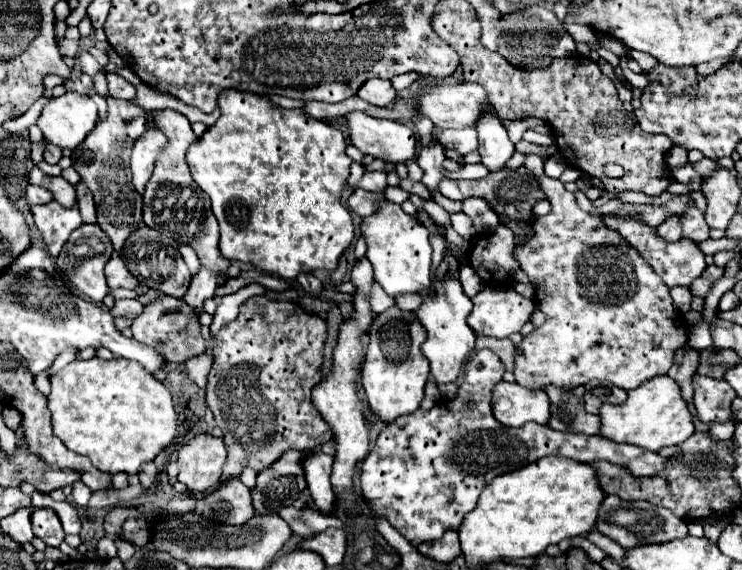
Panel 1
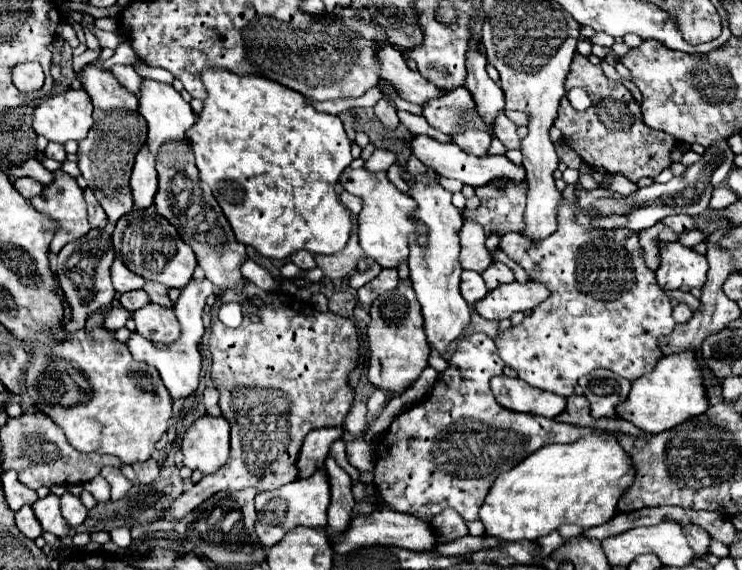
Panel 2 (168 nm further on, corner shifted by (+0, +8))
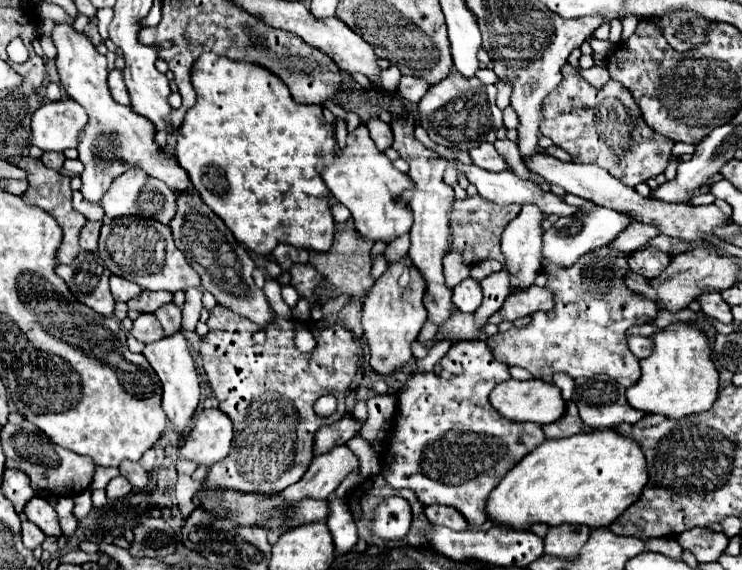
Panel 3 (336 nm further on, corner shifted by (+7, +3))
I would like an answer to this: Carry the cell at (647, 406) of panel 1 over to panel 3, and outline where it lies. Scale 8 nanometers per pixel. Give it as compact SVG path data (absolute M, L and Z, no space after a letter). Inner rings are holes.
M672 323L650 339L654 351L646 359L640 359L642 377L626 391L628 403L644 413L662 413L670 419L708 411L718 399L720 385L706 333L692 323Z

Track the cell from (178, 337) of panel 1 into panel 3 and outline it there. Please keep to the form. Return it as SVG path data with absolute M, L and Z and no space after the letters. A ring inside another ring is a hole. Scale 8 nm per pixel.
M142 313L142 315L134 321L130 333L132 333L138 341L142 341L142 343L154 343L154 341L162 339L162 335L164 335L160 321L158 321L152 313Z

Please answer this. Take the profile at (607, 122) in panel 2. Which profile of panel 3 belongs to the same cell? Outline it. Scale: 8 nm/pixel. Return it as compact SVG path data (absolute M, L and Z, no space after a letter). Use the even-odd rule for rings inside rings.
M570 63L562 67L562 83L546 97L542 133L564 149L574 163L594 163L628 187L664 173L674 141L658 135L642 119L642 111L626 87L608 81L602 89L592 87Z

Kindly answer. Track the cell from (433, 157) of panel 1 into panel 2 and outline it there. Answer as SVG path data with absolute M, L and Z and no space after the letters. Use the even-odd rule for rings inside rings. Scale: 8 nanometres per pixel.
M459 86L447 92L443 98L429 102L423 108L423 116L435 130L441 130L445 134L453 134L457 130L457 122L467 122L467 126L471 128L487 130L481 118L477 118L475 104L465 86Z

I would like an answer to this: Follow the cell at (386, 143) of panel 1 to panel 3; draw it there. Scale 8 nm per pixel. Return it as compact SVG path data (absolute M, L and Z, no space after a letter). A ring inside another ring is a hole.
M458 163L456 165L458 171L466 173L468 181L476 185L478 193L492 201L492 203L498 203L498 205L510 205L510 203L518 203L518 205L526 205L526 203L534 203L538 207L542 207L542 211L546 211L546 215L558 215L558 217L568 217L568 215L578 215L580 209L578 207L570 207L562 201L562 197L554 195L552 191L544 191L542 187L534 185L532 181L522 181L516 173L512 171L502 171L502 173L490 173L490 171L484 171L476 165L464 165L464 163Z

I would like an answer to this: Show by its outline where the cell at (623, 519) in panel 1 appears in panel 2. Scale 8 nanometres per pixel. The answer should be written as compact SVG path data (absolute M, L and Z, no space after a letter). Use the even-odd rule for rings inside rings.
M683 524L689 546L697 552L705 552L709 548L709 534L697 524Z

